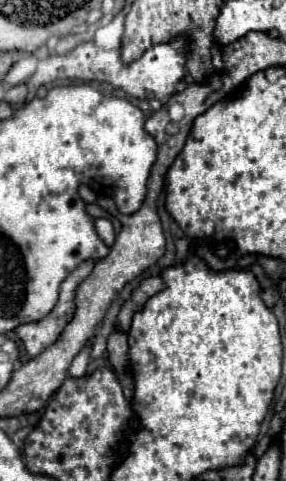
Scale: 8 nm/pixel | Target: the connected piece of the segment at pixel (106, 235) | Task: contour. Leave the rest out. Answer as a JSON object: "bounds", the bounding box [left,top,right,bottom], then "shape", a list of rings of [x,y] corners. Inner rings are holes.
{"bounds":[94,219,114,245],"shape":[[[96,219],[94,225],[96,225],[96,231],[98,231],[100,239],[106,245],[112,245],[114,243],[114,227],[112,227],[112,223],[108,219]]]}

